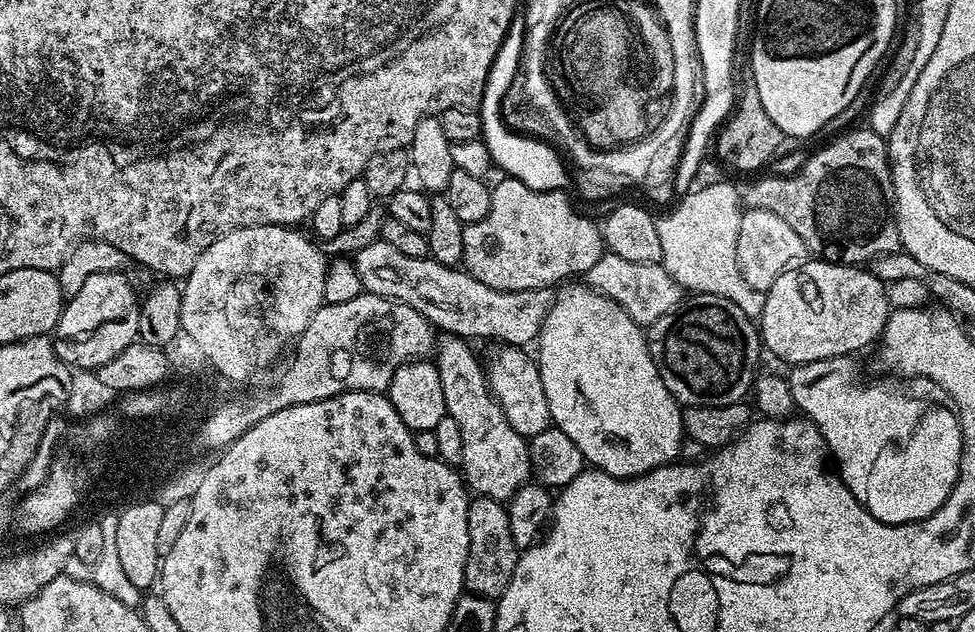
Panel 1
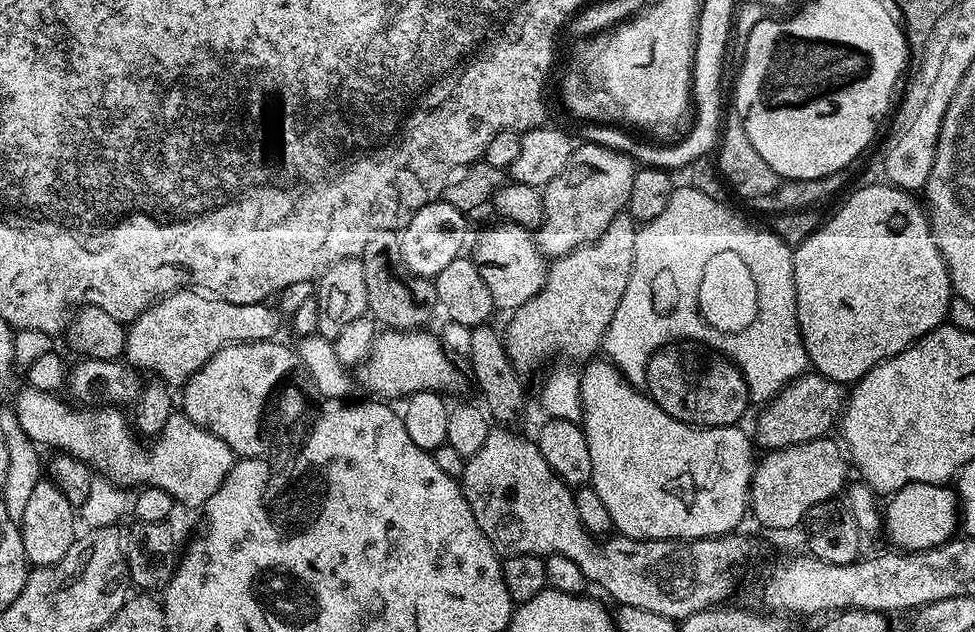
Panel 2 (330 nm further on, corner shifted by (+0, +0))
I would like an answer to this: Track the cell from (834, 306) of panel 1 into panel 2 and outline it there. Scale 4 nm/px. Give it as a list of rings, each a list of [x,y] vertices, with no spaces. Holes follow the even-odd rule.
[[[887,182],[880,184],[868,184],[860,188],[844,206],[817,232],[812,232],[800,245],[795,245],[792,253],[792,265],[794,266],[794,290],[796,291],[796,313],[800,323],[800,341],[806,346],[808,363],[819,375],[825,376],[841,386],[851,386],[857,380],[861,380],[874,366],[878,366],[883,360],[889,360],[898,355],[910,345],[921,340],[926,334],[930,334],[935,328],[945,323],[948,315],[948,304],[952,301],[952,283],[948,277],[948,267],[942,258],[942,254],[936,245],[936,239],[932,236],[932,225],[923,207],[916,208],[916,196],[904,191],[903,188],[894,188]]]

